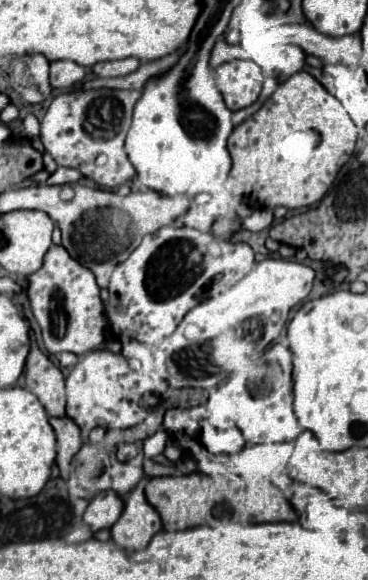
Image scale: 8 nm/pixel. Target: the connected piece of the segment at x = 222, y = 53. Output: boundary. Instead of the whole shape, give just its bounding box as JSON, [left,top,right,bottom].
[211,39,245,69]

